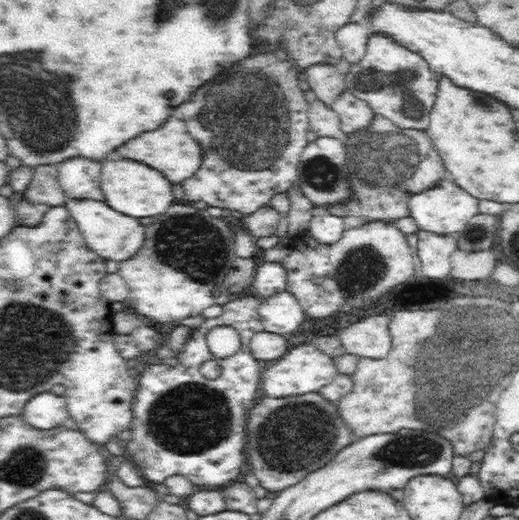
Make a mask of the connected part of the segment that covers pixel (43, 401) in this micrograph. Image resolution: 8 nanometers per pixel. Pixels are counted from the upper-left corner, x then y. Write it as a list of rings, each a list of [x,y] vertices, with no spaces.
[[[49,391],[36,395],[25,406],[23,419],[35,429],[41,430],[51,430],[63,425],[63,422],[67,420],[68,411],[62,394],[58,391],[53,393]]]

